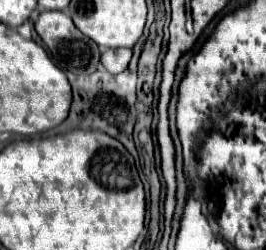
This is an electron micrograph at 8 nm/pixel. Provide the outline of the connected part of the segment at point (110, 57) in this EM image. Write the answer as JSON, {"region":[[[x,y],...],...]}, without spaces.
{"region":[[[105,49],[101,55],[101,63],[111,75],[123,73],[129,65],[129,59],[131,59],[131,49]]]}

